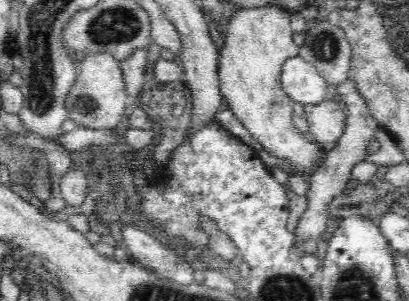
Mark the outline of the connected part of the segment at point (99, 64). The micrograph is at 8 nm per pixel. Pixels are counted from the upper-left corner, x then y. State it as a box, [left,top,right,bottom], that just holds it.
[64,54,128,131]

